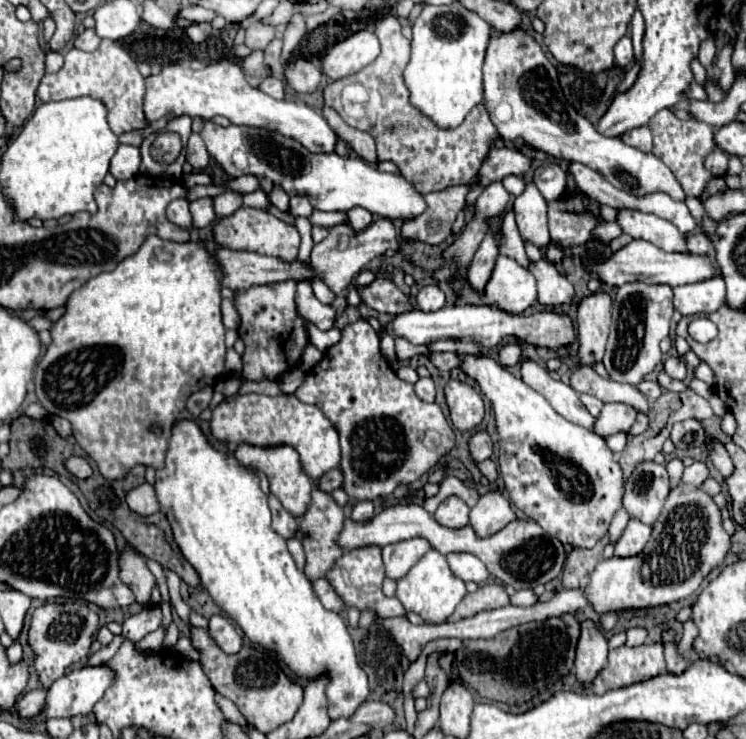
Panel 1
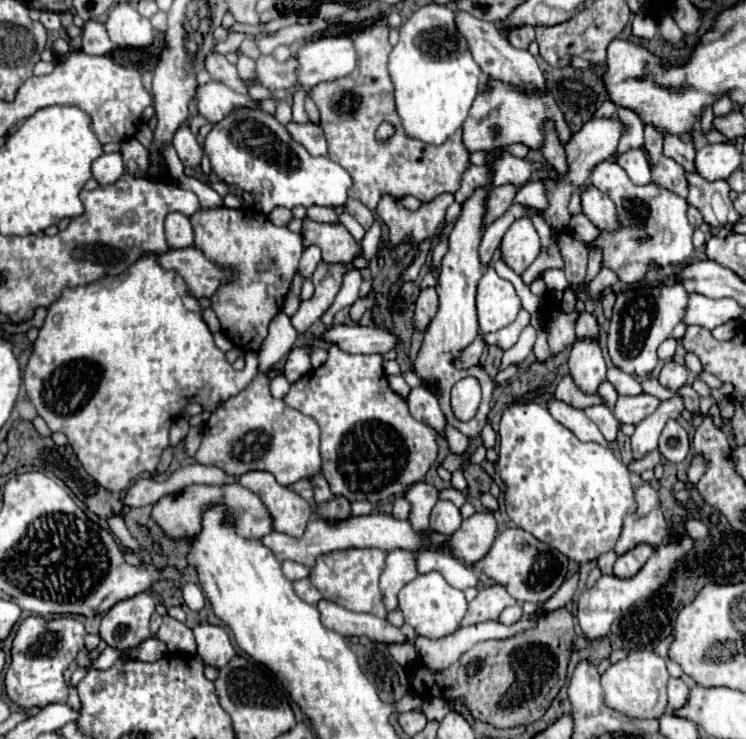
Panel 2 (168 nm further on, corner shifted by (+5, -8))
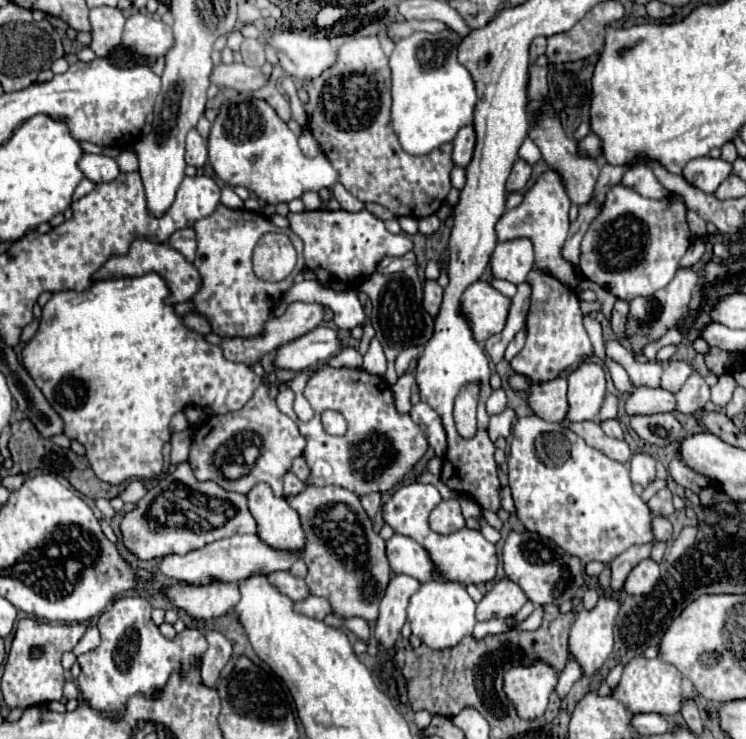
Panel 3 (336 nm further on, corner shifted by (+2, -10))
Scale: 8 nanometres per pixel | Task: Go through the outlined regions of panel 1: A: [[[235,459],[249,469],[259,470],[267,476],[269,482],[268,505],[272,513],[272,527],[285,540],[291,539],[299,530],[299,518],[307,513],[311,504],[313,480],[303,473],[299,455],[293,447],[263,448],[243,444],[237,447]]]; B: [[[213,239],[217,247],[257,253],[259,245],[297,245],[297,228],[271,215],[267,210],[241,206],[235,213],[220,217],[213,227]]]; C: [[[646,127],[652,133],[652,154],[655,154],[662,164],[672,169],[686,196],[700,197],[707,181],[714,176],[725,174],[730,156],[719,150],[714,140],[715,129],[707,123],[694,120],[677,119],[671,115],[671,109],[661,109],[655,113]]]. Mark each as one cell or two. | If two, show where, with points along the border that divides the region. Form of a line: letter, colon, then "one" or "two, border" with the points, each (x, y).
A: two, border (270, 493), (284, 507), (298, 519)
B: one
C: two, border (717, 149), (713, 150), (703, 160), (703, 165), (714, 175)

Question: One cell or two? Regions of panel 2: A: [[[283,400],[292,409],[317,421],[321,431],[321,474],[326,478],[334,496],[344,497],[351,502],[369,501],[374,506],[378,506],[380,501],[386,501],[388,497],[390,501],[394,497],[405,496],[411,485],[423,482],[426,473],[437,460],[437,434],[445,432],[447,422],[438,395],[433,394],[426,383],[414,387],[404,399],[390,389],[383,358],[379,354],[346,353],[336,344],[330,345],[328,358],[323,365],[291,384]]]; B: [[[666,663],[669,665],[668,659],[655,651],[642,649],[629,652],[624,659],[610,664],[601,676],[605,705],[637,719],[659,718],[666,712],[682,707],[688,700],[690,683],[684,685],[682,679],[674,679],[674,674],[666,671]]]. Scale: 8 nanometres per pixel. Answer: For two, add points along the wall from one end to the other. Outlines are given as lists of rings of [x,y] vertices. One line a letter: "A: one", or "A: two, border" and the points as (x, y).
A: two, border (406, 399), (405, 402), (409, 412), (417, 420), (428, 424), (437, 433)
B: two, border (670, 673), (666, 681), (667, 711)

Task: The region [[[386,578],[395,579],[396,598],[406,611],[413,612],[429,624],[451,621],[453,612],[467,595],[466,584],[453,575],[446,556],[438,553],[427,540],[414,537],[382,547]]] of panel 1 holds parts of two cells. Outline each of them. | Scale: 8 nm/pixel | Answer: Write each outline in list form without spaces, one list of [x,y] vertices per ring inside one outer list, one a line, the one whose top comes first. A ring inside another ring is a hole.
[[[421,537],[385,545],[382,547],[382,559],[386,578],[400,581],[431,548],[431,544]]]
[[[433,548],[396,583],[396,598],[403,604],[406,611],[420,615],[424,623],[429,624],[443,624],[451,621],[456,607],[468,593],[465,582],[453,575],[446,556]]]

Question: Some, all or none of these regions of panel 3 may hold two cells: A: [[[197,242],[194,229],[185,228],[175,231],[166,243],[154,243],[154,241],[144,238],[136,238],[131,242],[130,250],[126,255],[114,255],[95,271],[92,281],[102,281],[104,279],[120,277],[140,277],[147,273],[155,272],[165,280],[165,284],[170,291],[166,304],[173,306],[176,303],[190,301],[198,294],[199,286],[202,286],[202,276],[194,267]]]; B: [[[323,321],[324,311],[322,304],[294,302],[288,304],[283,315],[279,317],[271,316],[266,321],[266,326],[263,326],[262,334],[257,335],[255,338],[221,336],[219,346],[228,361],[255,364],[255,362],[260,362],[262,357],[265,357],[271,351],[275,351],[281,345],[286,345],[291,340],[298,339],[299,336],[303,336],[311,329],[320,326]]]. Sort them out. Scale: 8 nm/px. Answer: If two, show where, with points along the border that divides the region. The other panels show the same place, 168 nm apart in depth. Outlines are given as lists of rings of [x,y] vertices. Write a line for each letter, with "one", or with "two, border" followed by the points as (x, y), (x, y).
A: two, border (165, 243), (178, 250), (191, 262)
B: one

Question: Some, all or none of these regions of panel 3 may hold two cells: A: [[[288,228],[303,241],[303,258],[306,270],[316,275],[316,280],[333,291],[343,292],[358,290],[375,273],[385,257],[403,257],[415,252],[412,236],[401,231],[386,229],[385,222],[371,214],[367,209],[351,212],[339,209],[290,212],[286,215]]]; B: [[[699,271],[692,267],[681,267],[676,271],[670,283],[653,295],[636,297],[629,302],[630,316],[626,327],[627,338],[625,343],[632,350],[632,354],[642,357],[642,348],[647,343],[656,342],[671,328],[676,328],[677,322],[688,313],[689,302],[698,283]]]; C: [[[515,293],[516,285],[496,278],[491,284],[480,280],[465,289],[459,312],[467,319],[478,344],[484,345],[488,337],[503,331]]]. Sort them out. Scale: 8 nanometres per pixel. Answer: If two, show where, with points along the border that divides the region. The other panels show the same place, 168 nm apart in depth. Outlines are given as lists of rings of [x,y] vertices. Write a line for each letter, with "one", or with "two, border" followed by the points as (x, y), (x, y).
A: one
B: one
C: two, border (489, 284), (500, 292), (510, 298)

